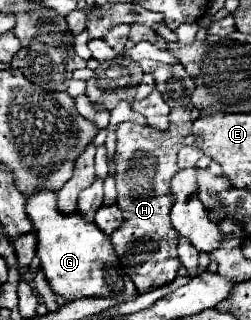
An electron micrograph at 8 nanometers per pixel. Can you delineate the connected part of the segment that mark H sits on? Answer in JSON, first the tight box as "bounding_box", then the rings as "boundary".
{"bounding_box":[110,108,190,292],"boundary":[[[174,108],[170,112],[170,130],[160,132],[150,126],[140,126],[132,122],[124,122],[118,126],[118,146],[114,154],[116,164],[116,204],[124,212],[124,222],[118,230],[112,232],[110,240],[122,262],[122,268],[132,278],[140,292],[148,292],[156,286],[168,284],[176,278],[176,270],[180,266],[178,256],[174,254],[174,242],[178,242],[176,230],[170,226],[170,178],[178,172],[176,152],[190,132],[190,108]]]}

